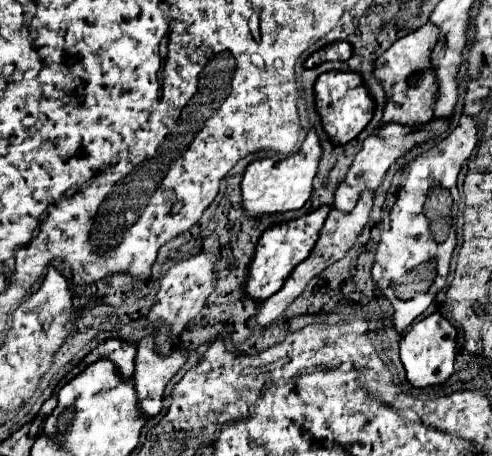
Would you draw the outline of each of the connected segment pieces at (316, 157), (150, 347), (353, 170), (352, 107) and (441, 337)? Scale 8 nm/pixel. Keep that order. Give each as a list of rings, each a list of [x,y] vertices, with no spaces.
[[[314,128],[308,130],[306,140],[302,142],[300,150],[282,158],[262,158],[248,164],[246,174],[242,178],[242,204],[244,210],[250,216],[262,216],[262,214],[276,214],[276,212],[288,212],[288,210],[300,210],[310,194],[312,194],[312,180],[318,172],[318,162],[322,158],[322,146],[318,140],[318,134]]]
[[[148,334],[138,342],[136,354],[136,392],[140,408],[146,416],[156,416],[162,410],[164,388],[172,376],[186,364],[188,350],[178,348],[170,356],[160,356],[156,352],[156,336]]]
[[[434,118],[434,120],[430,120],[428,124],[422,124],[422,126],[416,126],[416,128],[402,126],[402,124],[390,124],[390,122],[384,124],[378,132],[374,132],[372,136],[368,136],[368,138],[364,140],[364,146],[362,146],[362,150],[356,154],[354,164],[350,166],[346,180],[344,180],[344,182],[338,186],[338,190],[336,190],[334,208],[340,208],[342,212],[350,212],[350,210],[356,206],[360,194],[362,194],[366,188],[376,190],[376,188],[380,186],[380,182],[382,182],[384,174],[388,172],[390,164],[394,164],[402,154],[406,154],[408,150],[412,150],[416,144],[420,144],[420,142],[424,142],[424,140],[436,136],[436,134],[446,132],[448,126],[450,126],[450,122],[452,122],[452,118]]]
[[[332,70],[332,72],[324,72],[316,80],[316,110],[322,118],[324,130],[328,132],[334,144],[346,144],[352,138],[356,138],[372,120],[374,108],[376,108],[374,98],[370,96],[368,88],[362,84],[362,76],[356,72]]]
[[[434,312],[414,324],[400,342],[400,358],[406,368],[408,380],[416,388],[440,384],[454,372],[454,358],[456,358],[456,328],[440,314]]]

